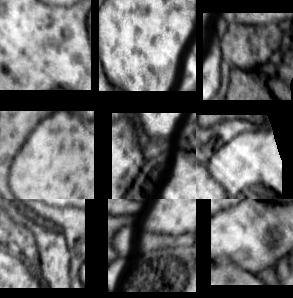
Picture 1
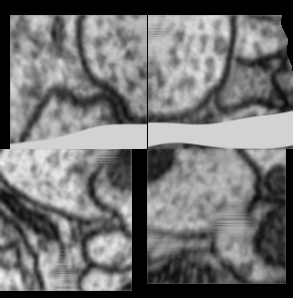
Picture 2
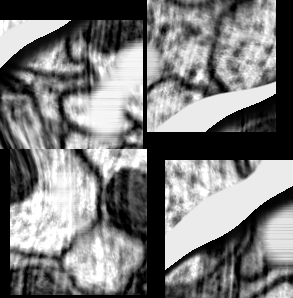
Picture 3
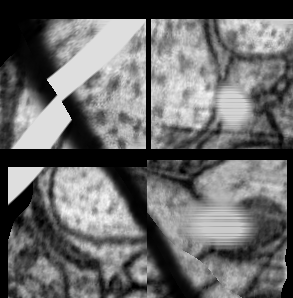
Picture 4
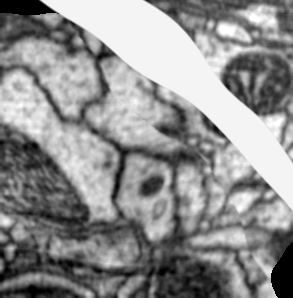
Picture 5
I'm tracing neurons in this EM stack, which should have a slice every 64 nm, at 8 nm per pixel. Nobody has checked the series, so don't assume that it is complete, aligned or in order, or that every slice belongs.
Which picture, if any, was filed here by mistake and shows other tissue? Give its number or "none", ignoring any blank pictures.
5

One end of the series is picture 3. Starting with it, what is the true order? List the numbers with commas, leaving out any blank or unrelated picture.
3, 4, 1, 2

